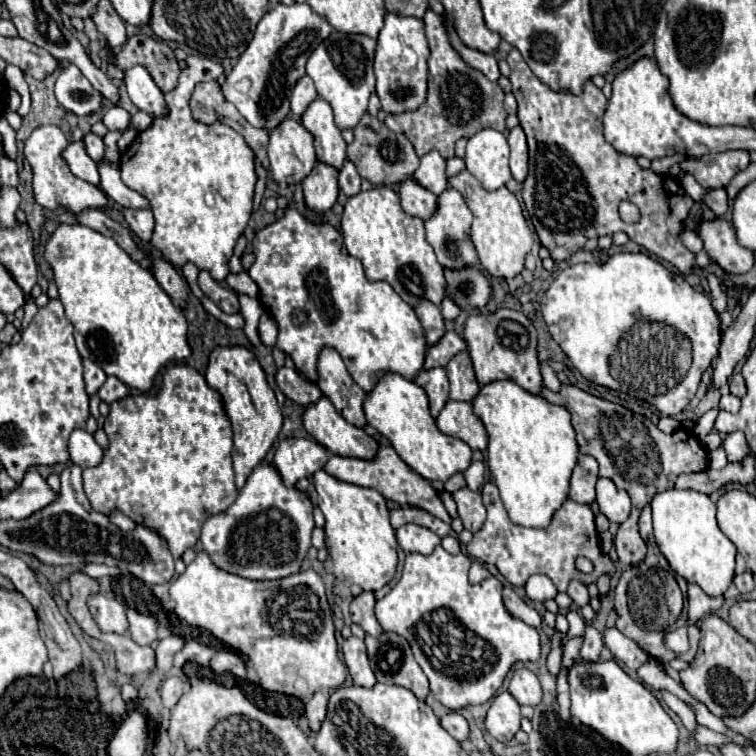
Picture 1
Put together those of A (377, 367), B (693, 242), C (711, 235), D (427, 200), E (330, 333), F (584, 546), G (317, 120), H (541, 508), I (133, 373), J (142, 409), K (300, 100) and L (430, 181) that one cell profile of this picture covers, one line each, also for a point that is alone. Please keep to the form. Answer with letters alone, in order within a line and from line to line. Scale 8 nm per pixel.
A E
B
C
D
F
G
H
I
J
K
L

